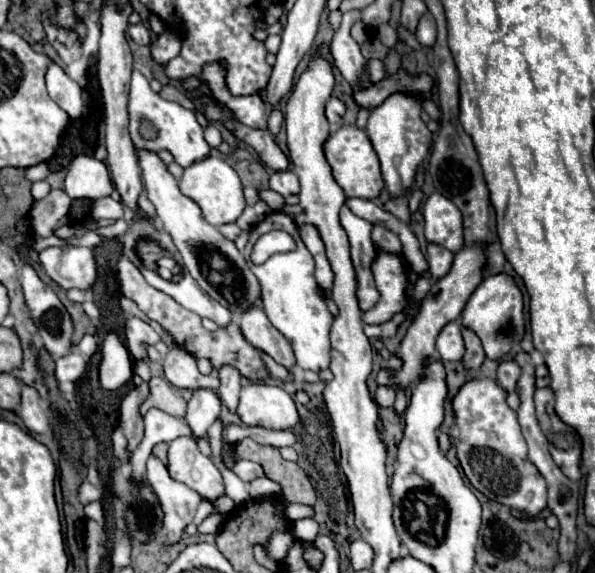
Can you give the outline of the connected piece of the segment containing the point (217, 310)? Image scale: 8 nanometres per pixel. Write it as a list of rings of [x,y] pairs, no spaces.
[[[142,269],[142,275],[154,289],[170,295],[174,301],[178,301],[188,311],[192,311],[200,317],[208,317],[220,327],[224,327],[228,321],[232,321],[232,313],[228,309],[224,309],[218,301],[212,301],[212,297],[208,297],[208,293],[204,293],[204,289],[200,289],[200,285],[196,285],[196,281],[192,281],[190,273],[184,271],[182,279],[176,283],[166,281],[156,271],[148,271],[148,269]]]

